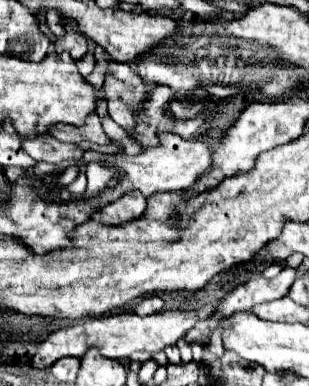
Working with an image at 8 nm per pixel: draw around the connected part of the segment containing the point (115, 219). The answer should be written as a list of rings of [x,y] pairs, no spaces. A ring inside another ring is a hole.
[[[128,192],[124,196],[120,196],[118,200],[102,206],[100,210],[92,212],[92,220],[100,222],[100,224],[110,224],[110,226],[118,226],[118,224],[126,224],[130,220],[136,220],[144,214],[146,210],[146,198],[140,192]]]

